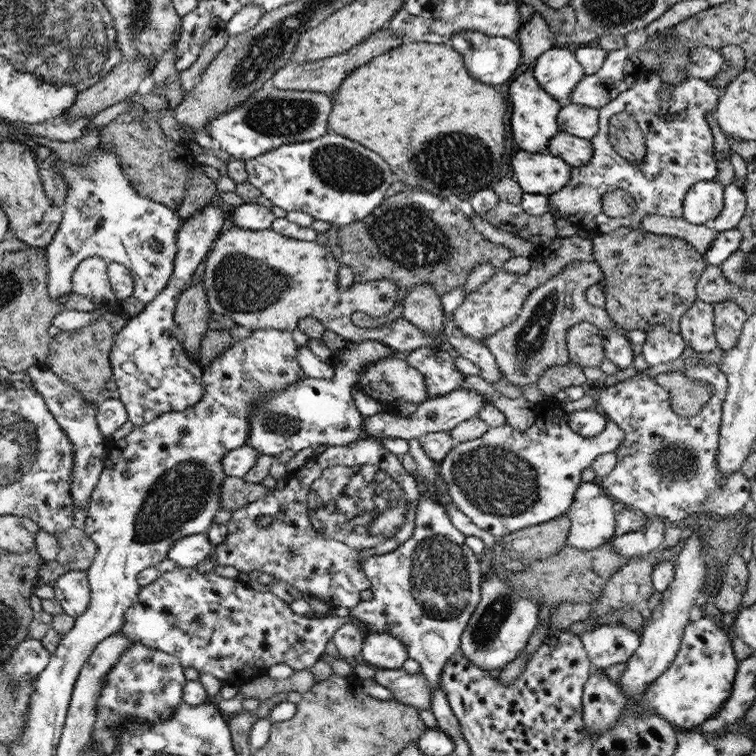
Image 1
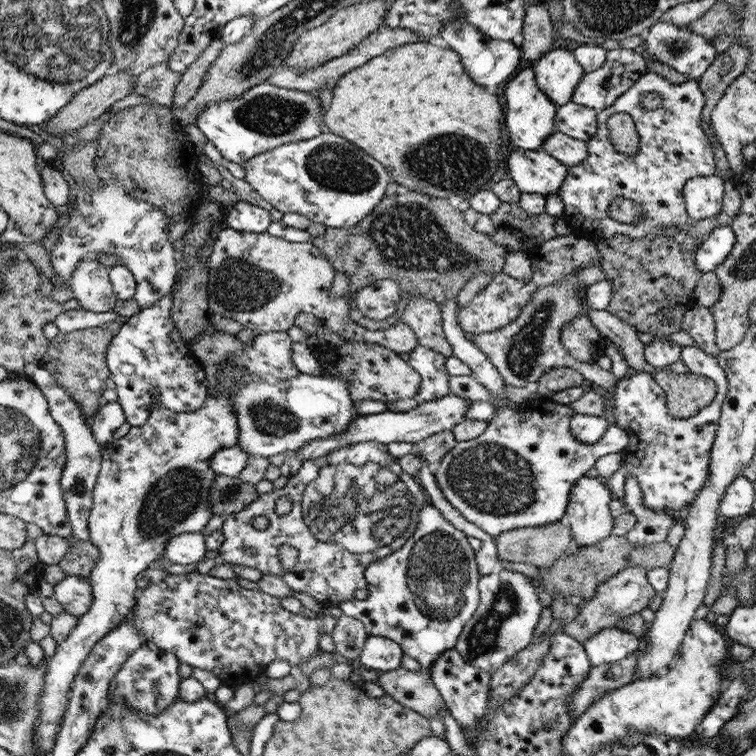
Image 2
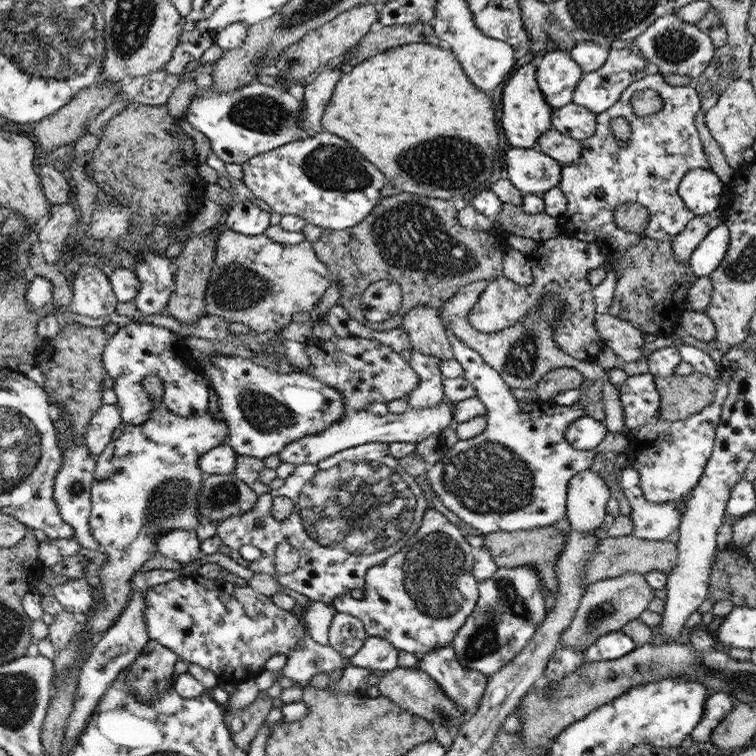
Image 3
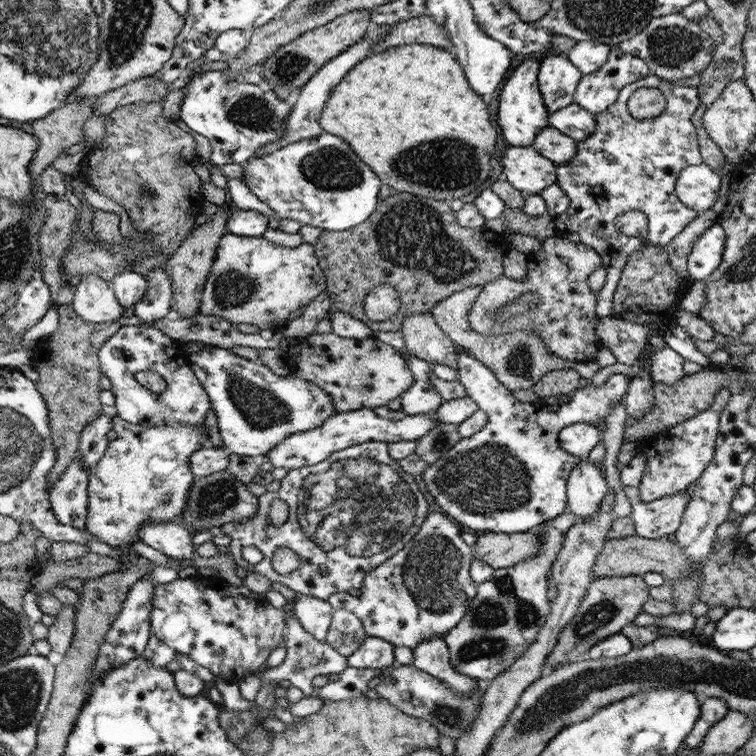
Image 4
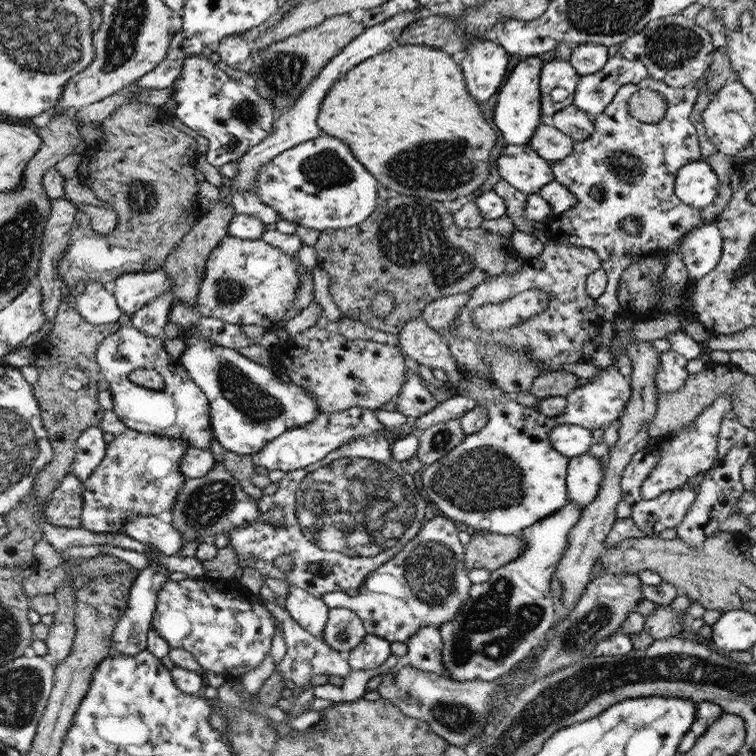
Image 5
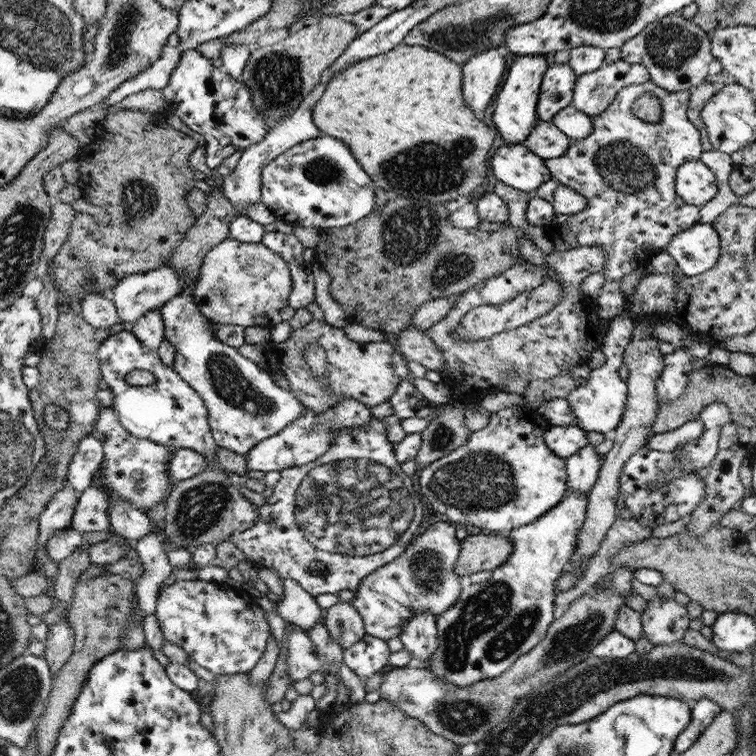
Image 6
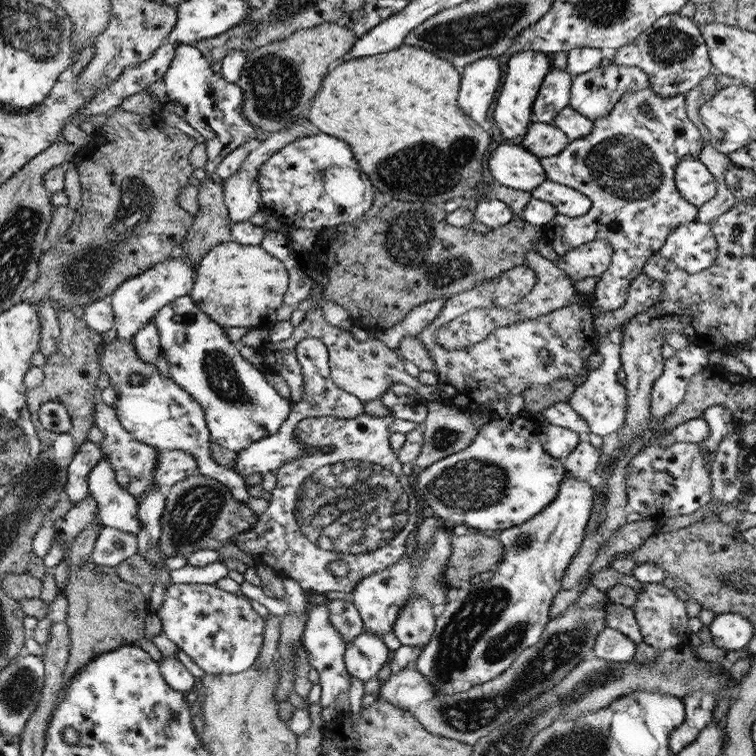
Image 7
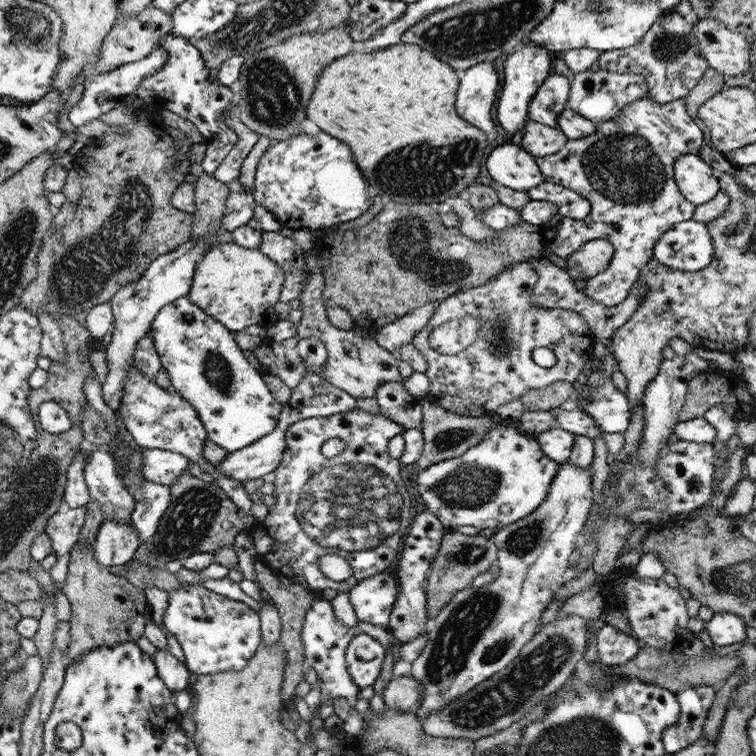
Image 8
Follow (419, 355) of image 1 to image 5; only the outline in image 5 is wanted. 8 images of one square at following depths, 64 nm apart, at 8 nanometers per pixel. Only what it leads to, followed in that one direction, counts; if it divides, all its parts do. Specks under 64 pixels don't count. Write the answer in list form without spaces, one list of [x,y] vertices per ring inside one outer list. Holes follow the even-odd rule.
[[[405,357],[405,361],[407,366],[407,375],[400,392],[397,394],[398,402],[396,401],[395,410],[406,417],[414,417],[417,419],[428,414],[428,412],[430,412],[433,408],[436,408],[440,402],[438,402],[434,395],[432,395],[432,393],[430,393],[424,385],[422,385],[423,378],[418,374],[418,366],[422,364],[408,357]]]

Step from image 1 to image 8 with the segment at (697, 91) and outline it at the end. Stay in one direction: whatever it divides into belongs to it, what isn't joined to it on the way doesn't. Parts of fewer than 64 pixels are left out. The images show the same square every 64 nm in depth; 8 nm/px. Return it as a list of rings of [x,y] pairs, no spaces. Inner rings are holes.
[[[647,95],[625,106],[612,120],[596,122],[596,130],[584,139],[567,140],[560,152],[550,156],[536,157],[536,164],[545,181],[570,189],[588,200],[591,212],[583,220],[555,215],[541,226],[543,248],[560,258],[567,259],[588,241],[607,240],[613,244],[613,258],[600,275],[586,279],[582,292],[586,297],[607,307],[615,307],[626,300],[633,284],[640,276],[641,268],[653,258],[653,246],[668,230],[680,222],[692,220],[696,206],[686,200],[679,191],[674,177],[676,160],[686,154],[697,155],[704,142],[702,130],[687,113],[685,99],[679,98],[660,104]]]

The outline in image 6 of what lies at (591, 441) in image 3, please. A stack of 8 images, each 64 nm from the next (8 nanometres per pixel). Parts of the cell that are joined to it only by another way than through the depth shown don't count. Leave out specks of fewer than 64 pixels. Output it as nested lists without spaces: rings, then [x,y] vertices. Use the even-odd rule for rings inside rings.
[[[551,426],[544,432],[543,439],[547,447],[556,456],[568,458],[588,444],[588,428],[572,426]]]

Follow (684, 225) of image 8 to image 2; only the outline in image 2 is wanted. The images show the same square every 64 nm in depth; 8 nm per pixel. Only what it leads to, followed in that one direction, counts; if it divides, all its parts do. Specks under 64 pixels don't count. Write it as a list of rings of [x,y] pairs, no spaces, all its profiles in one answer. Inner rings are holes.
[[[729,226],[714,228],[694,250],[696,266],[703,274],[714,271],[729,256],[735,242],[735,232]]]

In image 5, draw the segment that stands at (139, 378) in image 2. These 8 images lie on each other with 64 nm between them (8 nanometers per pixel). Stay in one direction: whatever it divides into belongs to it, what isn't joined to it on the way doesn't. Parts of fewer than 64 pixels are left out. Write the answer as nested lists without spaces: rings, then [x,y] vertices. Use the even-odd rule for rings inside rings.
[[[131,324],[106,337],[97,348],[97,363],[109,384],[113,396],[112,410],[120,421],[130,429],[140,433],[171,436],[187,440],[192,447],[210,450],[213,434],[209,428],[209,404],[205,392],[196,382],[192,382],[181,366],[179,359],[173,360],[163,347],[164,338],[146,336]],[[136,368],[152,368],[164,378],[164,388],[154,390],[136,385],[128,379],[128,374]]]

